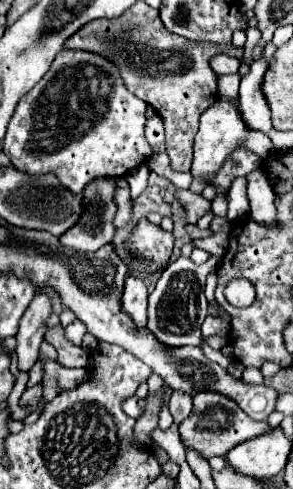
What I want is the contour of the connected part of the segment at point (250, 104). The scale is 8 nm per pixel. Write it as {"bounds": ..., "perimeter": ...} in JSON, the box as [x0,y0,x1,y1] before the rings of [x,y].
{"bounds":[239,57,271,133],"perimeter":[[[261,57],[259,61],[251,63],[251,73],[241,79],[239,87],[239,113],[243,123],[251,131],[263,131],[269,133],[271,127],[271,115],[269,107],[265,103],[265,97],[261,95],[261,79],[267,71],[267,61]]]}

